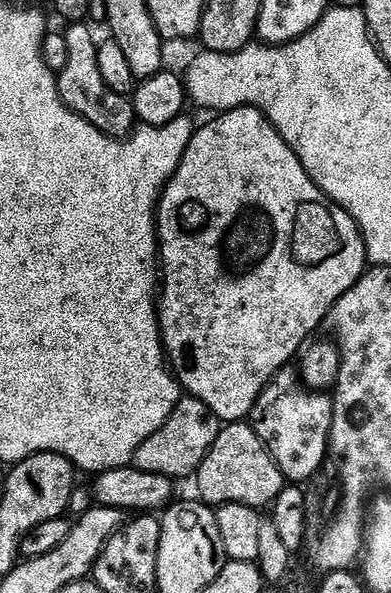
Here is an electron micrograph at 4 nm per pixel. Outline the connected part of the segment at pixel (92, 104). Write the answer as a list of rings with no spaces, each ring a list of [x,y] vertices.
[[[74,24],[69,28],[71,30],[65,31],[68,64],[57,75],[58,97],[72,113],[88,120],[88,124],[92,124],[101,134],[119,140],[129,139],[136,130],[133,101],[125,94],[112,92],[112,88],[104,84],[104,76],[100,76],[99,43],[94,42],[94,34],[86,24]]]

